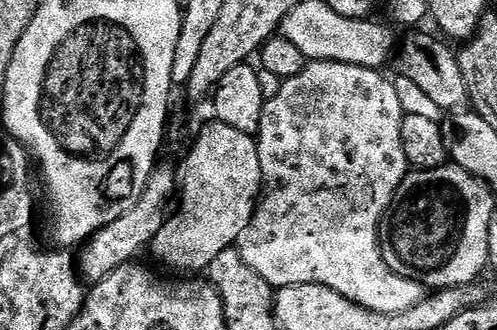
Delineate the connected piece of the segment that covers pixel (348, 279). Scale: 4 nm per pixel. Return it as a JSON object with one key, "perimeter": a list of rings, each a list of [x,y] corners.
{"perimeter":[[[309,61],[304,70],[298,72],[298,76],[283,79],[278,94],[273,99],[265,101],[262,108],[260,133],[255,135],[258,160],[264,177],[262,193],[256,203],[256,211],[252,214],[250,224],[246,224],[242,232],[238,249],[240,259],[250,268],[254,268],[254,272],[258,272],[258,276],[262,276],[262,280],[266,280],[274,288],[290,284],[322,284],[326,288],[334,288],[334,292],[346,296],[346,300],[362,304],[362,308],[393,314],[406,312],[406,308],[414,308],[414,304],[418,304],[426,296],[426,288],[421,282],[394,273],[380,251],[380,221],[384,219],[384,213],[394,192],[398,192],[402,180],[410,173],[406,152],[402,148],[402,120],[405,113],[395,92],[393,79],[383,78],[382,75],[380,70],[362,68],[354,64]]]}

